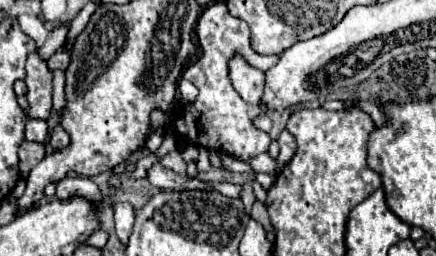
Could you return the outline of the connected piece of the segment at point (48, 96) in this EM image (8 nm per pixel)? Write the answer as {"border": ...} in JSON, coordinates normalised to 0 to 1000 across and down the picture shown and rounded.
{"border":[[[87,195],[64,211],[60,242],[60,336],[64,336],[64,398],[69,398],[69,461],[110,469],[119,438],[119,305],[124,281],[110,266],[106,234],[92,227]]]}

